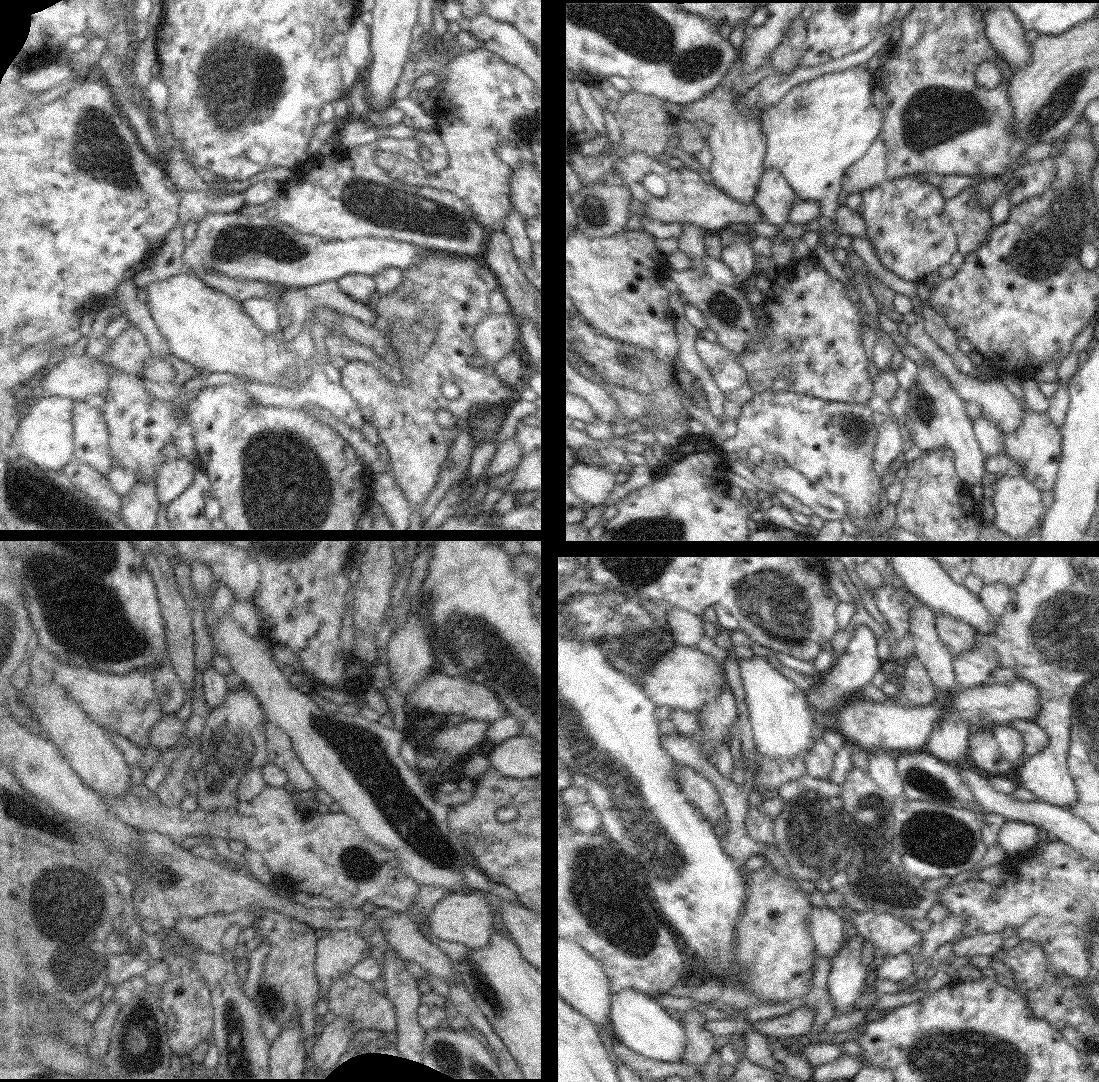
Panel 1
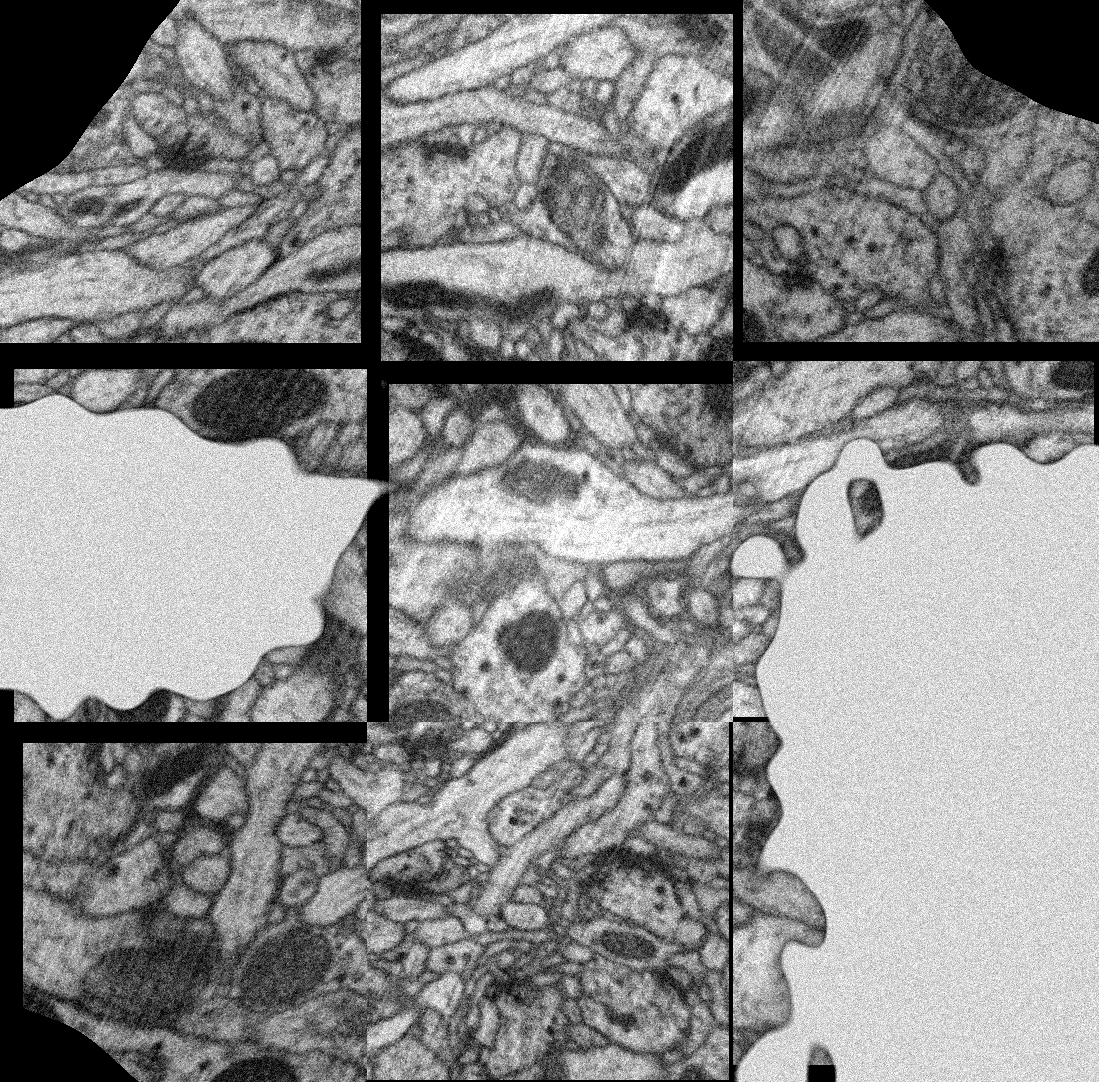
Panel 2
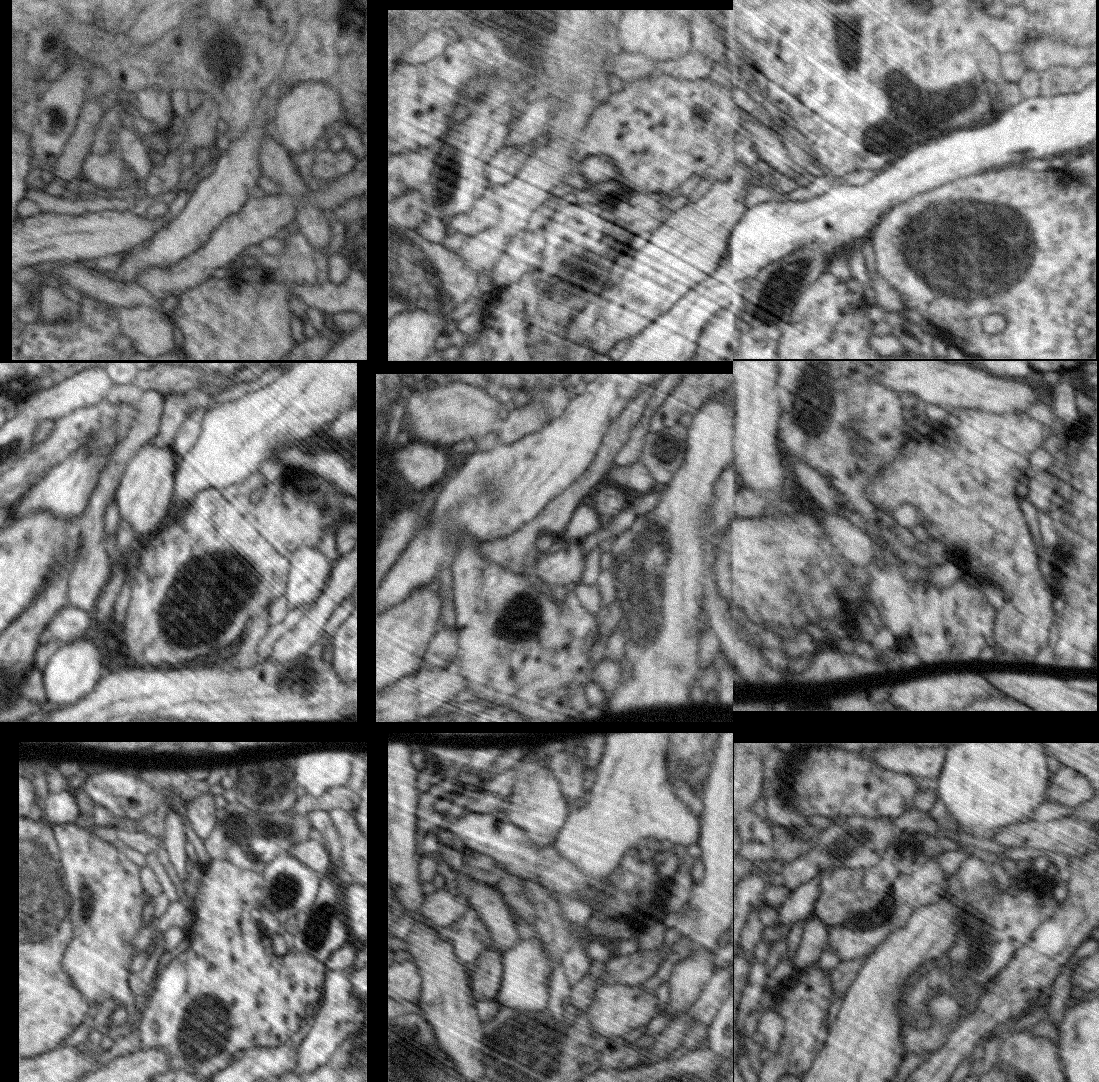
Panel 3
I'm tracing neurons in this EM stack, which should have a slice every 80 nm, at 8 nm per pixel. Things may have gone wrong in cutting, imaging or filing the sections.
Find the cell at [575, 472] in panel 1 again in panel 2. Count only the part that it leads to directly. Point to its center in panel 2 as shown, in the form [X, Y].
[597, 629]

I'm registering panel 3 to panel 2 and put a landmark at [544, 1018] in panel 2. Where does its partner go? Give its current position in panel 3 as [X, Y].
[813, 985]

